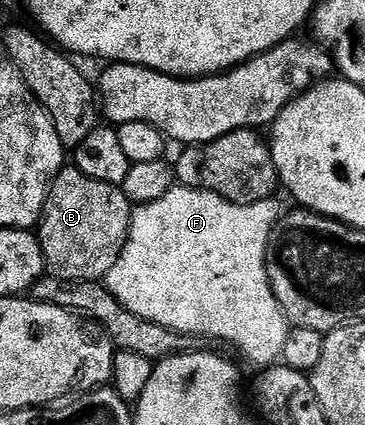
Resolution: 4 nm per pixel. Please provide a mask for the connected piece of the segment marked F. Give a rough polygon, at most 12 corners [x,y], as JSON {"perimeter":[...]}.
{"perimeter":[[175,184],[131,212],[106,290],[258,367],[292,328],[281,209]]}

